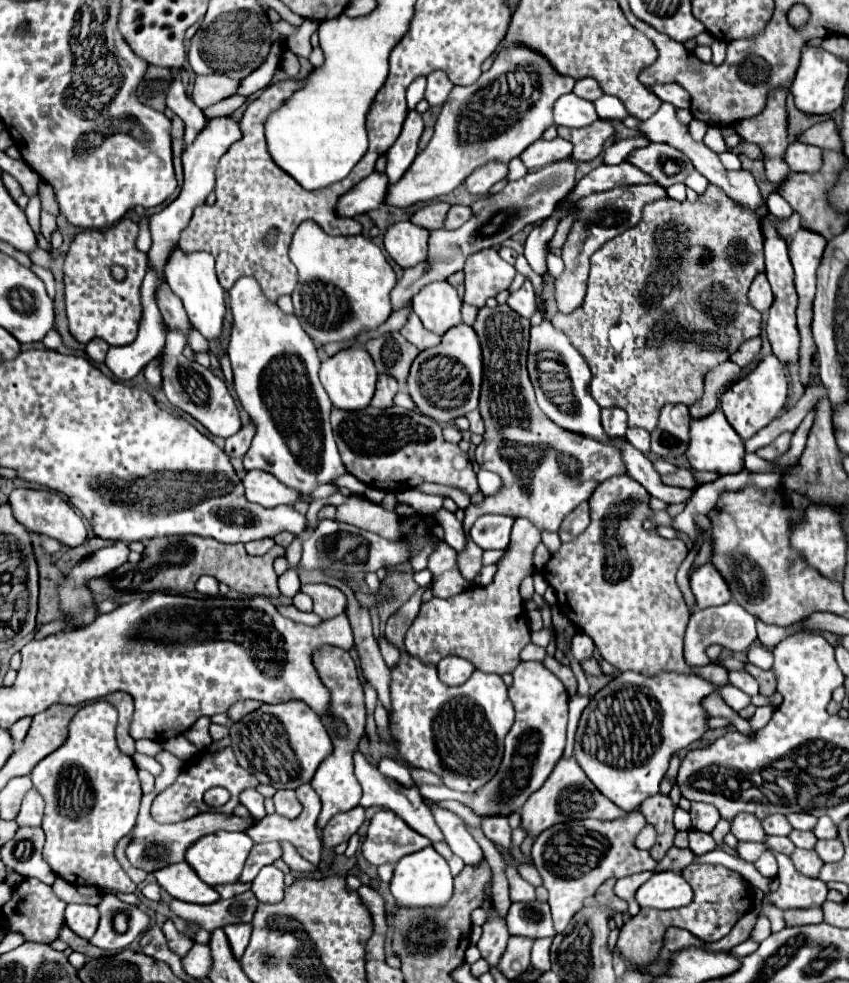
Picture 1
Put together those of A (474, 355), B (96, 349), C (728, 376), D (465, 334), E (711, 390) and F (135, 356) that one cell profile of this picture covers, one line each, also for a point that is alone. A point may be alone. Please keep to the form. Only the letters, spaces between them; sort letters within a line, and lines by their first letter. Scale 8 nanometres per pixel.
A D
B
C E
F

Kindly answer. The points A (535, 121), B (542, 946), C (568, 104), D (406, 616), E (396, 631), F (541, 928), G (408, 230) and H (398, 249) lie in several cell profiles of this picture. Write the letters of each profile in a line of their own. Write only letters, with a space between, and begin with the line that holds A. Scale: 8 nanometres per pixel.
A
B
C
D E
F
G H

